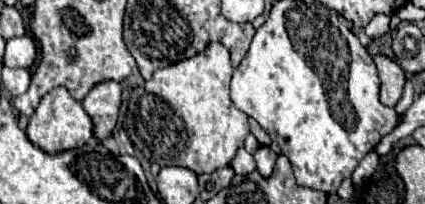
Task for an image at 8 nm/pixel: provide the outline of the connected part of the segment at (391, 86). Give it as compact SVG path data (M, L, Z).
M377 54L373 56L373 60L381 78L381 102L385 106L395 106L395 102L401 98L403 88L405 88L405 72L389 56Z

